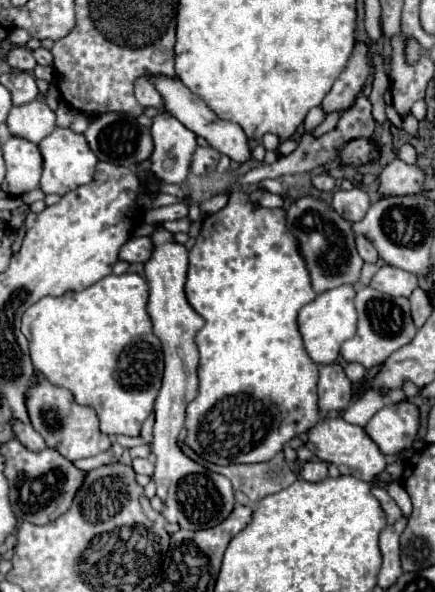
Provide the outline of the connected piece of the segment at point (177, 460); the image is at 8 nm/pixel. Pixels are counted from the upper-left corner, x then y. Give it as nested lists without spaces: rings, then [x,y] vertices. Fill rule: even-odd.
[[[156,229],[152,235],[156,249],[150,261],[144,265],[146,281],[150,285],[148,313],[154,323],[154,335],[162,341],[164,365],[166,365],[164,377],[162,377],[162,389],[154,405],[156,423],[154,423],[152,451],[156,455],[156,471],[152,479],[158,487],[156,495],[164,501],[162,515],[166,517],[166,521],[178,523],[182,529],[198,531],[198,529],[210,529],[220,525],[232,513],[236,501],[234,501],[234,491],[228,477],[208,471],[200,463],[184,455],[182,449],[178,447],[178,433],[184,427],[186,407],[198,395],[196,333],[204,325],[204,319],[186,301],[184,283],[186,283],[186,271],[188,271],[188,251],[172,237],[174,235],[164,229]],[[162,485],[168,485],[166,495],[162,495]]]

